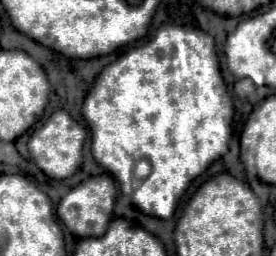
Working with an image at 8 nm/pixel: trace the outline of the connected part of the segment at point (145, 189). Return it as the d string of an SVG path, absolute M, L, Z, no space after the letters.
M162 25L144 45L106 65L92 85L82 115L92 129L92 157L120 185L120 191L146 215L170 219L186 187L228 151L232 99L226 91L214 39L198 29Z

